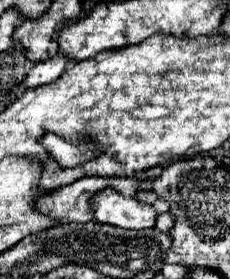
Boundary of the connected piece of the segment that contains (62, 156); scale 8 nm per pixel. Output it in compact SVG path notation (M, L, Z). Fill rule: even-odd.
M44 132L40 144L46 148L46 152L60 168L80 166L86 160L94 160L104 152L98 144L72 144L60 136L54 136L52 132Z

